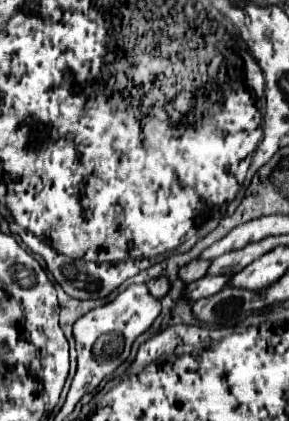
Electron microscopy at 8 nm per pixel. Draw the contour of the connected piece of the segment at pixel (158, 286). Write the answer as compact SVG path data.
M156 277L156 279L148 281L148 289L150 289L150 293L152 293L154 297L158 297L158 299L162 299L164 295L168 295L170 287L172 287L172 283L170 283L168 277Z

